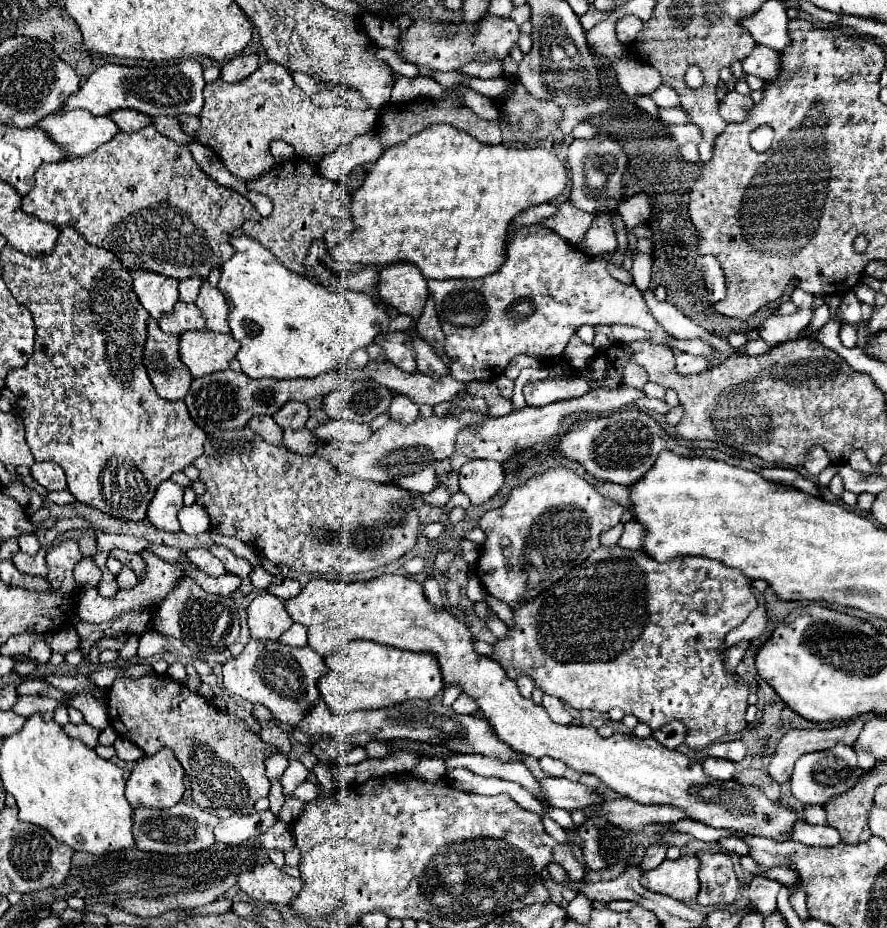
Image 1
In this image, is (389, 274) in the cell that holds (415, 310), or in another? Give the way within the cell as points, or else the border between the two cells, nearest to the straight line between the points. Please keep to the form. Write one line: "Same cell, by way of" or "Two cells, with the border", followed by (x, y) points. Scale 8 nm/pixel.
Same cell, by way of (412, 302)

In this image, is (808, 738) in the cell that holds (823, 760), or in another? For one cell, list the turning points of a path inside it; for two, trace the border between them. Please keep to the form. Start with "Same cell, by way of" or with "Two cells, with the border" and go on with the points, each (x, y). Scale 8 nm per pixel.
Two cells, with the border (790, 781), (795, 763), (799, 757), (807, 753), (831, 749), (831, 747), (838, 744), (853, 746)

